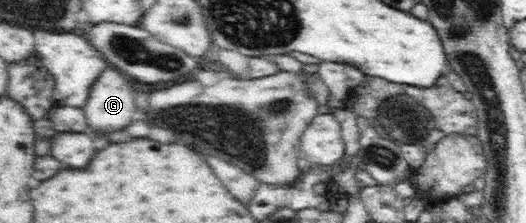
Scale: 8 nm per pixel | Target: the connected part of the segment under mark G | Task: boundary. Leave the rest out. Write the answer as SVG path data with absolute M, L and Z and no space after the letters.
M109 65L92 84L82 109L87 126L94 132L110 134L120 130L134 120L136 104L132 84L128 84L122 73Z

